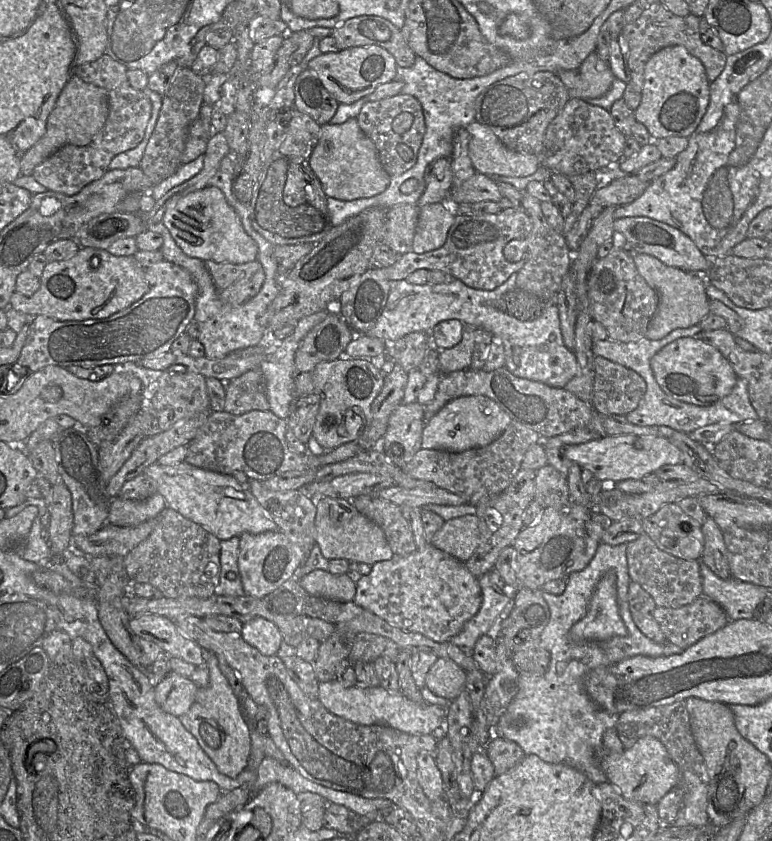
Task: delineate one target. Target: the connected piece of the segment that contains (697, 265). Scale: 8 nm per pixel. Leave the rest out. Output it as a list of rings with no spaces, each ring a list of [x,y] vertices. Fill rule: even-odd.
[[[643,216],[625,217],[615,219],[613,228],[637,253],[654,256],[666,265],[701,275],[705,275],[711,267],[712,259],[706,257],[691,238],[664,222]]]

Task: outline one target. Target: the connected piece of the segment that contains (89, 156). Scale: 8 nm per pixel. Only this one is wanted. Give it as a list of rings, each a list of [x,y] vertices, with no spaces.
[[[106,53],[103,54],[97,60],[85,63],[76,69],[75,75],[77,75],[83,81],[90,83],[90,84],[94,84],[98,87],[101,87],[101,88],[104,88],[107,90],[108,95],[109,95],[109,114],[108,114],[108,118],[106,120],[106,123],[105,123],[103,129],[92,139],[92,141],[89,144],[83,145],[83,146],[76,146],[76,145],[72,145],[72,144],[64,145],[61,148],[59,148],[57,151],[55,151],[53,154],[51,154],[48,158],[46,158],[42,163],[40,163],[39,165],[37,165],[34,168],[33,173],[32,173],[33,177],[35,178],[36,181],[38,181],[40,184],[45,186],[48,190],[59,192],[59,193],[62,193],[62,194],[65,194],[68,196],[72,196],[72,195],[79,193],[85,186],[87,186],[88,184],[94,182],[96,180],[99,180],[100,178],[102,178],[105,175],[105,173],[109,170],[109,165],[110,165],[112,159],[116,155],[135,148],[143,140],[143,138],[145,136],[145,130],[146,130],[148,121],[151,118],[152,104],[151,104],[151,101],[148,98],[148,96],[143,92],[143,90],[137,90],[131,86],[131,84],[129,83],[128,78],[127,78],[127,74],[126,74],[127,70],[128,70],[128,68],[125,65],[115,61],[113,58],[111,58]]]

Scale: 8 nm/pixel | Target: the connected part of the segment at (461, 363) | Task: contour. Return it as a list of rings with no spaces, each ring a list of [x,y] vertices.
[[[466,326],[461,341],[452,348],[442,349],[439,355],[440,371],[449,373],[470,367],[479,328]]]

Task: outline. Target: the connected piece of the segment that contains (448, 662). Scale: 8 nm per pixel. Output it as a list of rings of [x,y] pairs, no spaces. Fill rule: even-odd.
[[[440,658],[429,669],[426,687],[436,696],[454,700],[465,690],[466,672],[449,658]]]

